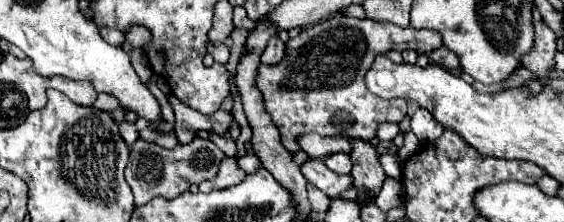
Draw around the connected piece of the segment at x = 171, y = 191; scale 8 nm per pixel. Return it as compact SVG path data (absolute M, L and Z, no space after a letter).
M141 138L131 146L129 164L125 168L125 178L135 194L135 204L147 204L153 196L163 196L171 200L185 192L191 184L199 184L203 180L211 180L219 172L221 160L227 158L211 140L193 138L189 144L177 144L173 150L161 148L151 142L143 142Z

